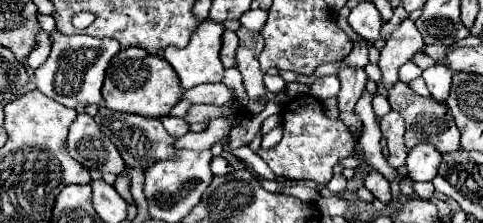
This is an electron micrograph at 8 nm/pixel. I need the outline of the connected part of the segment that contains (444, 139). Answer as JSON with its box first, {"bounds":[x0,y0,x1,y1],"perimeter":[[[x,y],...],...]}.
{"bounds":[389,82,461,154],"perimeter":[[[397,82],[393,84],[389,90],[389,104],[393,110],[397,110],[403,118],[405,118],[405,126],[407,126],[407,132],[405,132],[405,146],[411,150],[413,146],[421,144],[423,142],[423,134],[427,142],[431,142],[435,148],[439,148],[441,154],[449,154],[449,152],[457,152],[461,146],[459,146],[459,128],[455,126],[453,122],[453,116],[449,112],[447,106],[439,106],[439,102],[431,100],[431,98],[423,98],[419,94],[415,94],[409,84],[403,84],[403,82]]]}

